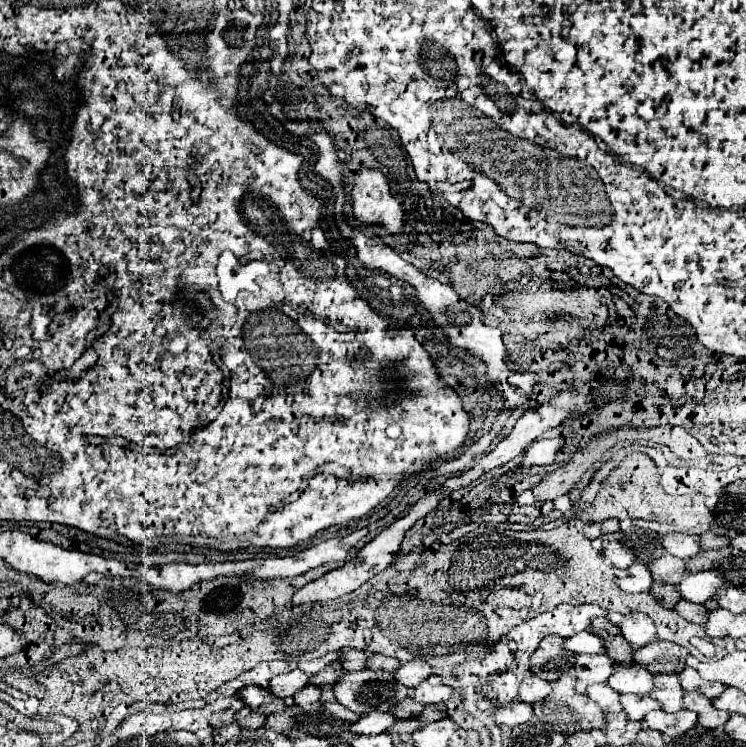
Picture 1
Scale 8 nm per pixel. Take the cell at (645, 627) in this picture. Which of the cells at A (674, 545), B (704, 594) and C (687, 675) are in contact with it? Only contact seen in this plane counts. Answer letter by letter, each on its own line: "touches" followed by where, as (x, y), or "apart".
A: apart
B: apart
C: apart

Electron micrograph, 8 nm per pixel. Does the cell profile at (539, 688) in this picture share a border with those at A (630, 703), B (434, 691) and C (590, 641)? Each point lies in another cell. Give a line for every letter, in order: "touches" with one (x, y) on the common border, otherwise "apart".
A: apart
B: apart
C: apart

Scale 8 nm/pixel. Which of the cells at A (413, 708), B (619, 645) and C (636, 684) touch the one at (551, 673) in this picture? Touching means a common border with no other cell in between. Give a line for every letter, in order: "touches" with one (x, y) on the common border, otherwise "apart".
A: apart
B: apart
C: apart

